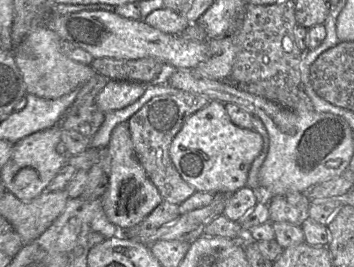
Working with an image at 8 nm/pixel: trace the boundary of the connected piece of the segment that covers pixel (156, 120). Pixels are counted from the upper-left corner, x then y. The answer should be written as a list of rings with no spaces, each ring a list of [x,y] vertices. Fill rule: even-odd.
[[[186,91],[160,95],[145,103],[128,120],[136,157],[163,199],[168,202],[179,205],[196,192],[176,170],[169,156],[169,147],[186,120],[208,103],[206,96]]]

